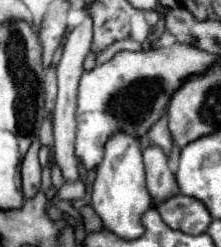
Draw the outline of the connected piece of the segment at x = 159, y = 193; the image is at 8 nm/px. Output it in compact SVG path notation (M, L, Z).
M160 146L144 148L144 164L146 164L146 186L154 202L164 202L172 194L176 194L176 180L168 168L168 158Z

